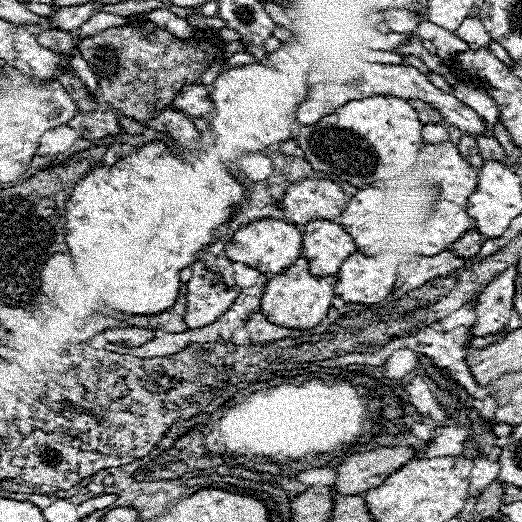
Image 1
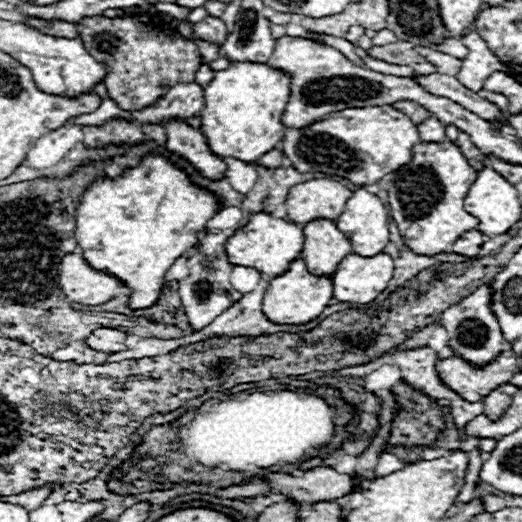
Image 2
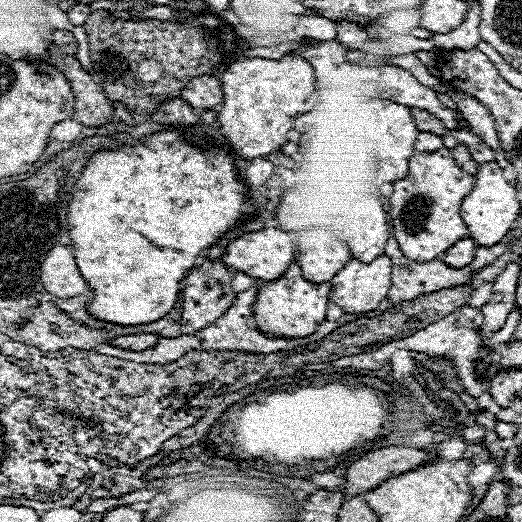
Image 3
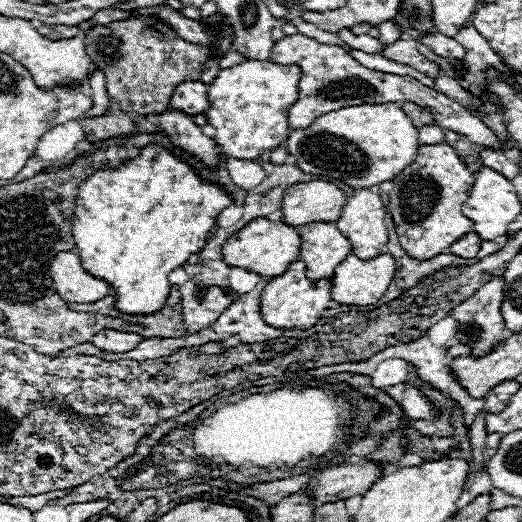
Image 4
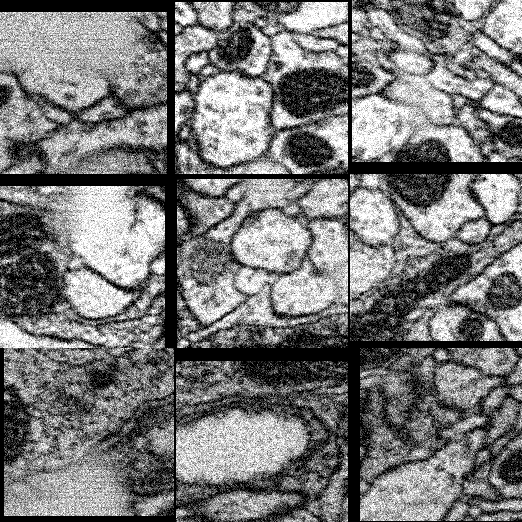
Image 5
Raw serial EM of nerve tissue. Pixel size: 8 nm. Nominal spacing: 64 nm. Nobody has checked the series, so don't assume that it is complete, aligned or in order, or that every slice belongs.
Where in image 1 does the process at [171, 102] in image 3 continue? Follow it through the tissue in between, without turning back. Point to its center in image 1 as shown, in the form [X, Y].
[182, 129]

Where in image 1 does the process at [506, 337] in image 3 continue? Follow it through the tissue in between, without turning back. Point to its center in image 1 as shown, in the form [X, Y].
[479, 343]

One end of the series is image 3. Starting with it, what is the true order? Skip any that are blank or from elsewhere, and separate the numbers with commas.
3, 1, 4, 2, 5

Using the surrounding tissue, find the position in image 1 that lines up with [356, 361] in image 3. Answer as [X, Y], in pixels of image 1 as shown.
[361, 356]

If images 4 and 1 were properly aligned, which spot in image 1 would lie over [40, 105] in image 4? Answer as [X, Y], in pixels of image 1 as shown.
[35, 110]

